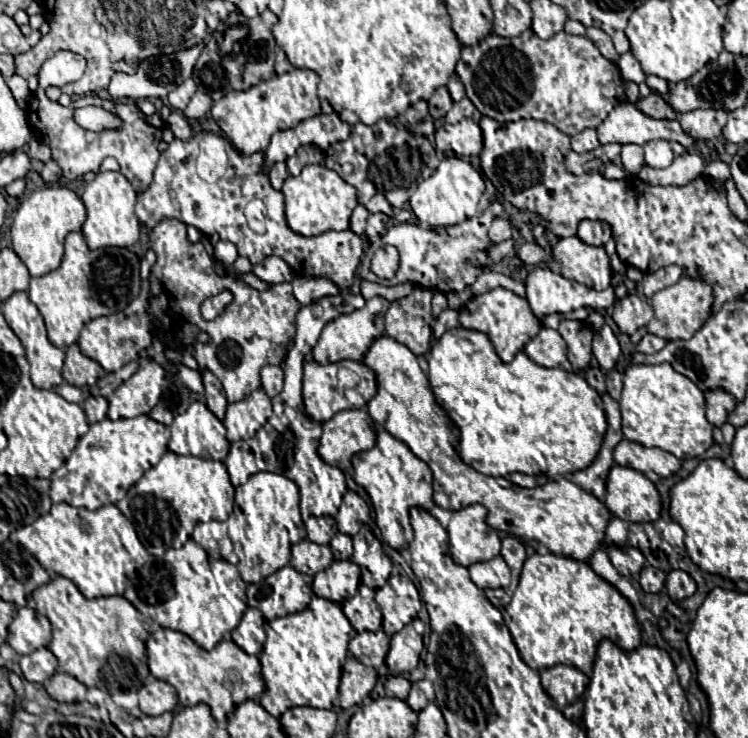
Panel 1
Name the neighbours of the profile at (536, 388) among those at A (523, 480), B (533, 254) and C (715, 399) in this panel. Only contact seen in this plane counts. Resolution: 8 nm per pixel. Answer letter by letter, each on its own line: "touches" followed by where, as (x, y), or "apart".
A: touches (524, 473)
B: apart
C: apart

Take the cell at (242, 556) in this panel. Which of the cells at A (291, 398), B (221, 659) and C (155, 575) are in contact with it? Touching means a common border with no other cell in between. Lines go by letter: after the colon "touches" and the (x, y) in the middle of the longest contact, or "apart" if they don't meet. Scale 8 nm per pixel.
A: touches (297, 488)
B: apart
C: touches (220, 558)

